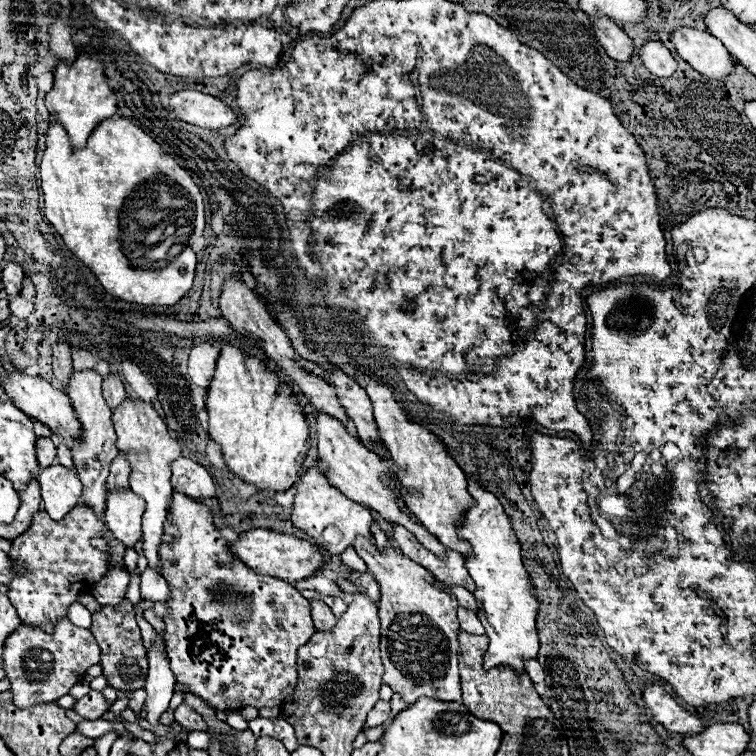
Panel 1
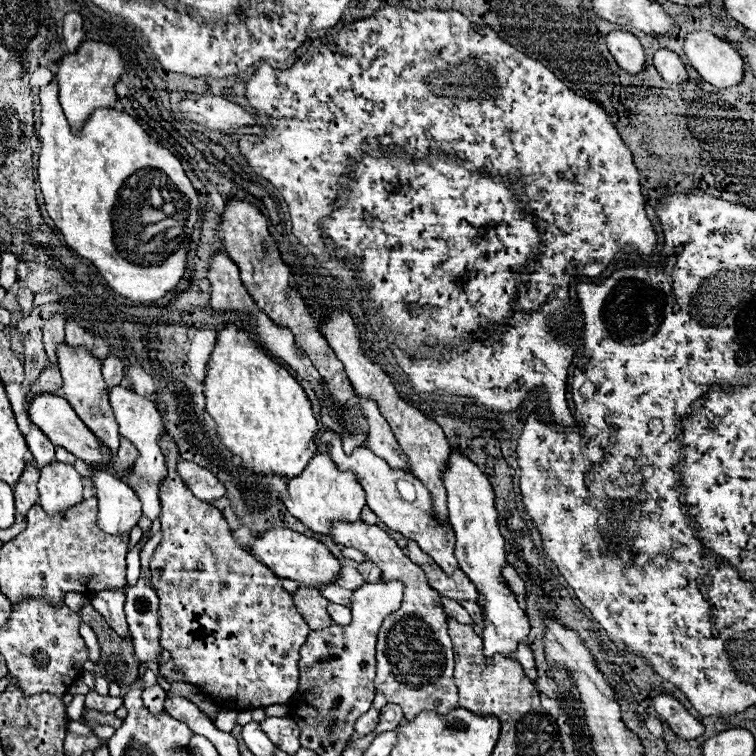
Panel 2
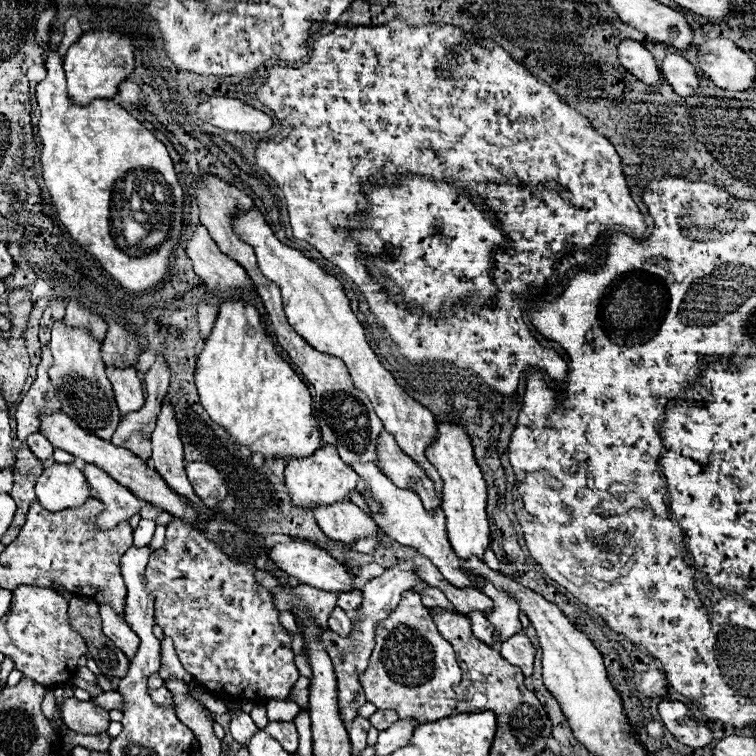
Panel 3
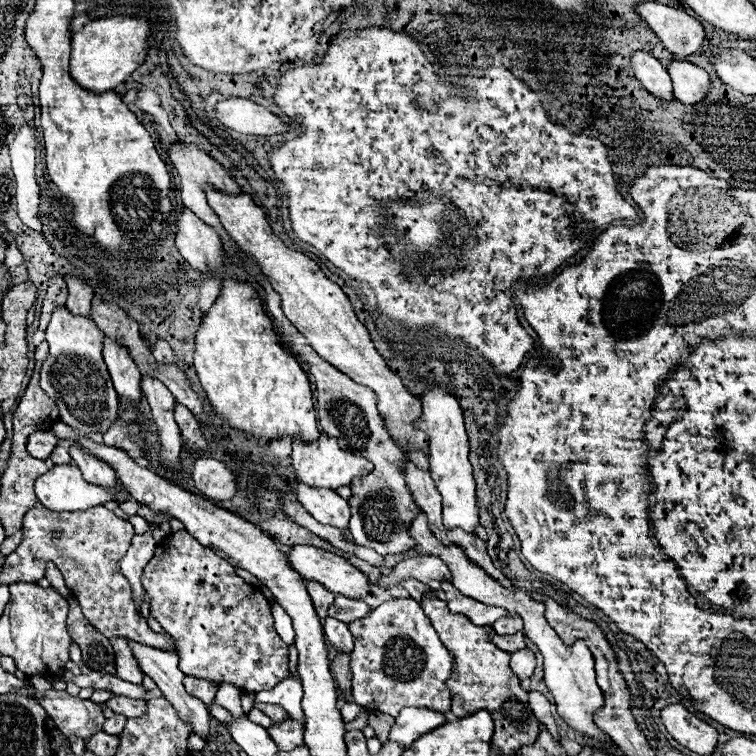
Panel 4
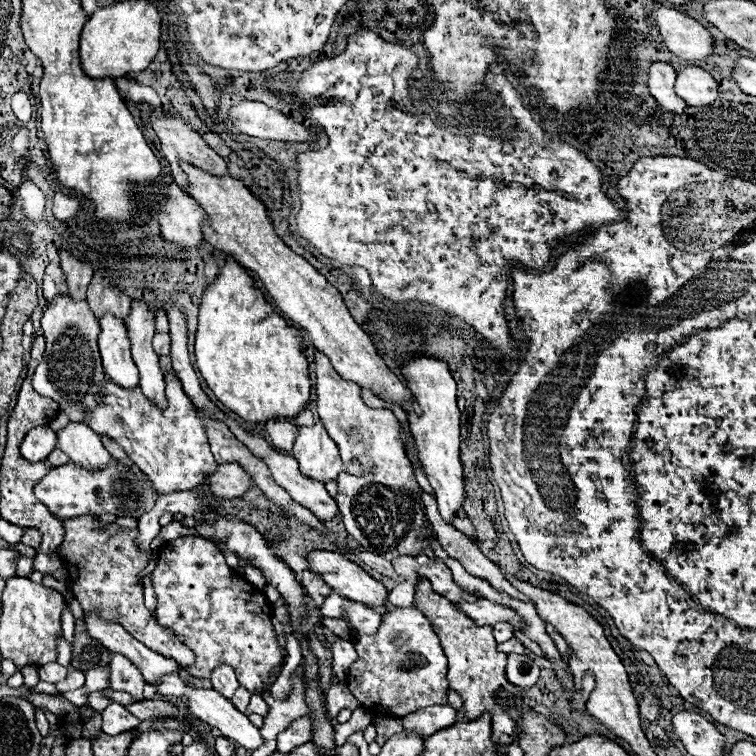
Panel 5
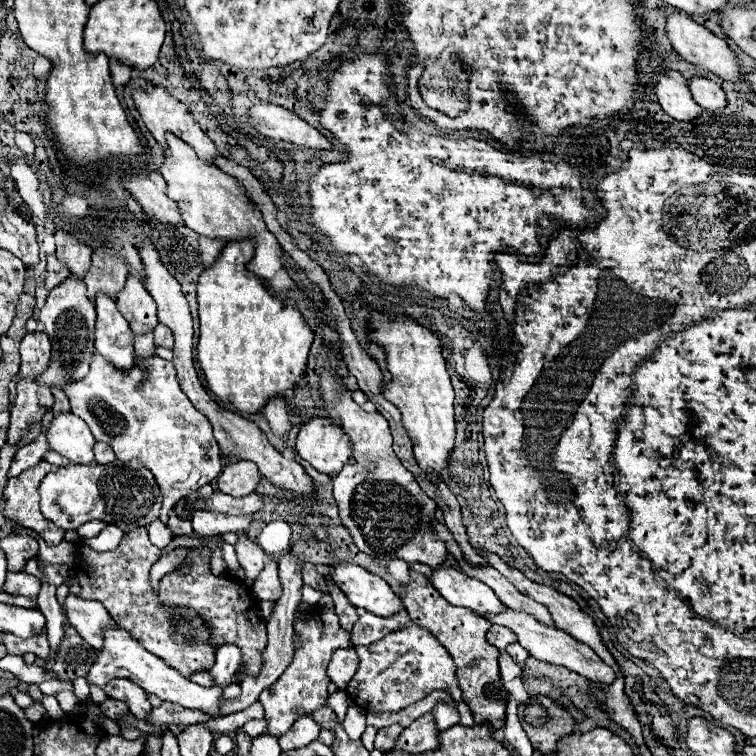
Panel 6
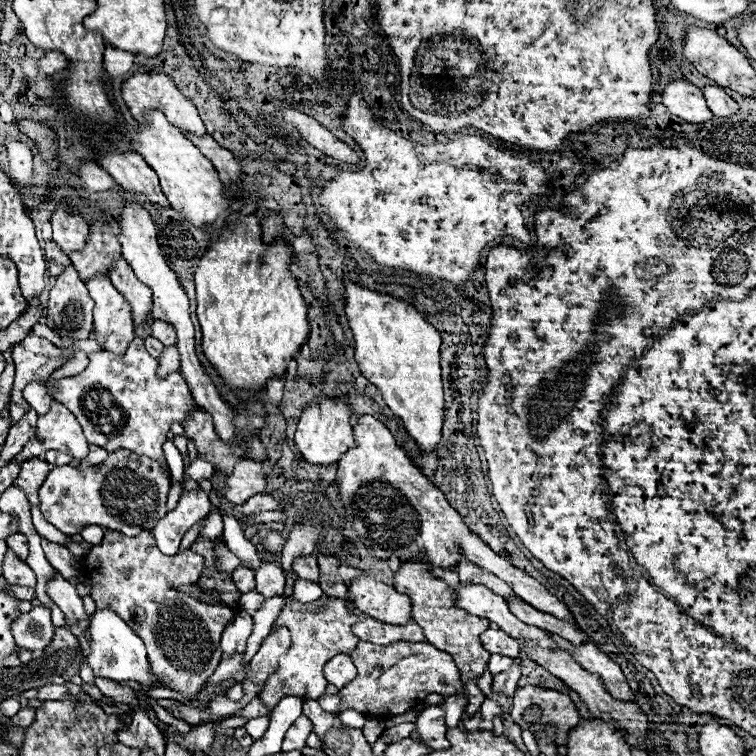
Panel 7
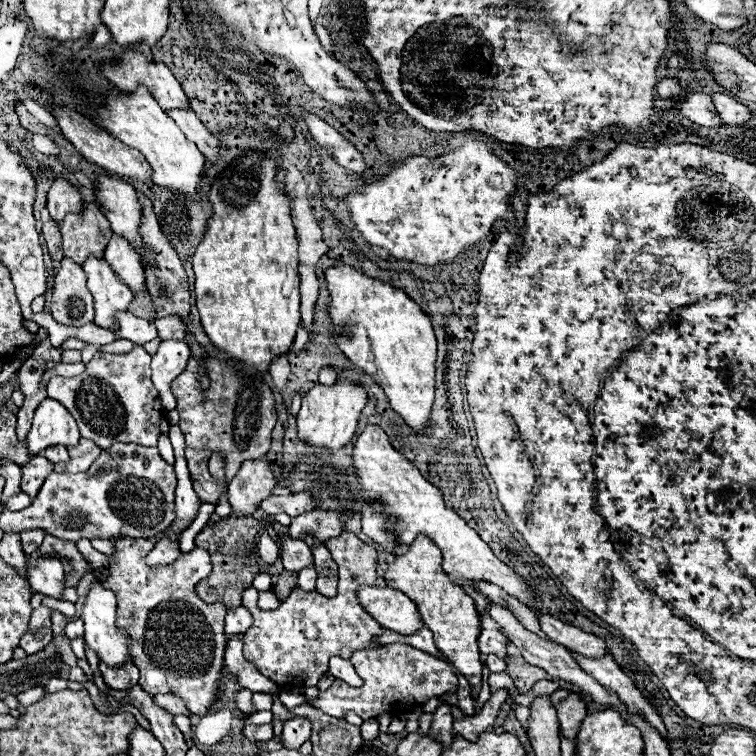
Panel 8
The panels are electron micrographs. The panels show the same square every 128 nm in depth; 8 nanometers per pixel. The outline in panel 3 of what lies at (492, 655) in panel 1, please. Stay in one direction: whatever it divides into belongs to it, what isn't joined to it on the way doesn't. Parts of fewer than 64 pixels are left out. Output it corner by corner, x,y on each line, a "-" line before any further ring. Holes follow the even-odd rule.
438,422
438,432
440,434
436,442
426,450
426,458
444,480
442,510
448,518
450,544
460,562
466,562
470,556
478,556
480,560
484,560
484,552
490,546
490,524
486,516
486,480
480,466
476,464
466,432
450,422
-
482,580
482,588
480,592
490,596
494,600
494,606
490,612
486,612
488,622
494,626
494,638
504,642
508,638
512,638
514,634
522,632
522,624
518,618
518,604
512,598
506,598
504,592
496,590
492,582

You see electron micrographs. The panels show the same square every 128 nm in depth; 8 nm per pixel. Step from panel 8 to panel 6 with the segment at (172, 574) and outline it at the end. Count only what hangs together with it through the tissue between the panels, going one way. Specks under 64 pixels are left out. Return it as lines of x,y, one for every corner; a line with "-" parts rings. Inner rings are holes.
134,528
124,534
120,546
110,552
96,552
84,544
76,544
76,578
80,584
78,598
100,600
112,614
116,624
136,638
144,650
164,658
168,666
180,670
186,678
192,672
208,670
214,662
214,648
210,646
210,632
192,610
172,610
160,606
152,592
148,578
152,564
162,556
162,550
150,544
146,528

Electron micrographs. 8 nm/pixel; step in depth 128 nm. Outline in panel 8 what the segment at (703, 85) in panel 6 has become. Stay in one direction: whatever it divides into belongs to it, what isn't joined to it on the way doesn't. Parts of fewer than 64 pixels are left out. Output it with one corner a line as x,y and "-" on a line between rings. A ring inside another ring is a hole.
718,92
712,94
710,98
712,98
712,102
714,102
714,106
716,106
716,112
718,112
718,116
722,118
724,124
740,126
740,124
744,124
744,122
750,118
748,108
746,108
744,104
736,102
734,98
730,98
730,96
726,96
726,94
718,94

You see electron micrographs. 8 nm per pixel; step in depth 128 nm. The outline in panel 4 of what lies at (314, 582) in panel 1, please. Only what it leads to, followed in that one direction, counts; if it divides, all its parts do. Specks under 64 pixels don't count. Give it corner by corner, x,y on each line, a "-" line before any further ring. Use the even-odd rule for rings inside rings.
336,596
336,602
332,602
328,614
332,618
340,618
342,622
352,622
352,618
364,618
368,616
370,606
364,600
358,598
346,598
346,596

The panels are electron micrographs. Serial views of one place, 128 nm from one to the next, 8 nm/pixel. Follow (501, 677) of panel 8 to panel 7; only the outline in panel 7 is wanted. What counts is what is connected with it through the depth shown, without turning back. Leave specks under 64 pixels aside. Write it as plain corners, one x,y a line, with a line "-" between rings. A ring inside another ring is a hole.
538,686
518,688
512,698
510,715
521,729
528,729
528,725
523,719
524,708
528,708
528,704
538,704
542,708
542,726
538,726
538,730
534,730
534,732
542,732
542,728
546,724
552,724
554,744
564,746
568,732
574,726
578,726
578,722
580,722
580,714
578,714
574,702
566,694
556,692
556,690
538,688

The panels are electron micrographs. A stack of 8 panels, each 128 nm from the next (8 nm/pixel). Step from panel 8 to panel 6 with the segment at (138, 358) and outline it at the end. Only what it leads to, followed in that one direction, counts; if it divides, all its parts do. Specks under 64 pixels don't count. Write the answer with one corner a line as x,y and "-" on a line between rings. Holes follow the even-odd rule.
94,354
88,376
72,382
72,386
64,386
64,392
70,398
72,414
90,426
96,440
108,442
116,450
118,460
128,462
138,458
154,474
162,492
160,522
168,522
168,514
182,496
218,478
222,470
220,446
212,436
210,422
180,390
172,362
158,356
152,358
146,378
138,366
128,374
120,374
120,370
104,362
100,354

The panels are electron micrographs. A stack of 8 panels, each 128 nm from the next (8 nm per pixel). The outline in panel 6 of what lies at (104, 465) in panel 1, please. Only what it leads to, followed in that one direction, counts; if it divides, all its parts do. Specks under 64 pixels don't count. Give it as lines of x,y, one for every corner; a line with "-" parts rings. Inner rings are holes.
66,278
56,290
50,292
42,312
40,322
46,326
46,334
52,344
50,366
36,378
36,384
48,388
64,388
70,382
82,380
90,372
90,360
94,356
94,304
86,298
86,286
76,278

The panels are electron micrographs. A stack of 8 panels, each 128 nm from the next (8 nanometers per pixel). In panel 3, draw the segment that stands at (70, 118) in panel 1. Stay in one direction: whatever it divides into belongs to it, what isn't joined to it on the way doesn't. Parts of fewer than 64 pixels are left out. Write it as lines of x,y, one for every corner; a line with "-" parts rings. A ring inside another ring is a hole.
88,32
72,44
64,56
64,72
68,80
68,98
80,106
92,100
112,100
118,86
134,70
134,46
118,32

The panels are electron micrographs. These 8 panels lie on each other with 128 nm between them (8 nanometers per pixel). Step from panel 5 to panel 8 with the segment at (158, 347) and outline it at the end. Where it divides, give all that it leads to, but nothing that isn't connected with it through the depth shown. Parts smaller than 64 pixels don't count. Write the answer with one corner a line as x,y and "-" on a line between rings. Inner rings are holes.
164,316
154,320
158,328
158,336
162,340
182,340
184,338
184,322
178,316

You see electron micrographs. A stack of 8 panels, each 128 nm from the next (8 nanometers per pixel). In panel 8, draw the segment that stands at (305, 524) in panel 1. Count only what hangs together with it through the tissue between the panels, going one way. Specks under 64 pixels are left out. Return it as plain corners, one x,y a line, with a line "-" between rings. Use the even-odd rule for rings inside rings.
338,378
336,386
316,384
302,396
302,408
298,412
298,436
316,450
340,450
352,442
358,426
362,408
366,406
364,388
356,386
350,380

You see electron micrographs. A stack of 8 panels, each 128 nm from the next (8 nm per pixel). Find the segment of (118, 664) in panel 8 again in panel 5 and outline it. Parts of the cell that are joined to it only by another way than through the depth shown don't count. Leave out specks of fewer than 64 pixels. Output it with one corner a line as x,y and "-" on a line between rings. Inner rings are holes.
108,666
106,668
96,668
96,670
90,670
86,672
86,690
88,692
98,692
98,690
104,690
108,688
108,678
110,678
110,670
-
172,674
172,676
168,676
168,678
162,678
156,688
158,688
158,692
164,694
164,696
184,698
186,704
188,704
188,708
190,708
190,712
192,712
194,716
198,716
202,722
210,724
212,728
220,730
228,740
236,742
238,746
244,746
246,750
252,752
252,750
256,750
256,748
260,748
260,746
264,744
264,740
262,740
262,736
260,736
260,728
256,728
256,726
248,720
248,716
244,716
242,712
238,712
238,710
230,704
230,700
224,698
220,692
216,692
216,690
194,690
194,688
190,688
178,674

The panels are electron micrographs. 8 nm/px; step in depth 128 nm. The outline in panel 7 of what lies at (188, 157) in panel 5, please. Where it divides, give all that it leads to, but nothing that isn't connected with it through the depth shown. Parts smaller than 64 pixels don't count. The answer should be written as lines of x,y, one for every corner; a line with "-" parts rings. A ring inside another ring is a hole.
138,72
138,74
134,74
132,78
128,78
128,80
122,84
122,96
124,96
124,102
126,102
126,106
130,108
132,116
134,116
140,124
148,122
148,120
146,120
146,112
150,112
150,110
160,110
160,112
164,112
164,116
168,118
168,122
174,124
176,128
180,128
182,132
188,132
188,134
200,136
200,138
206,136
206,128
204,128
202,120
198,118
198,112
196,112
194,104
192,104
190,100
186,100
184,94
174,86
172,78
166,76
166,74
162,74
162,72
160,72
160,74
154,74
154,72
148,72
148,74
140,74
140,72

